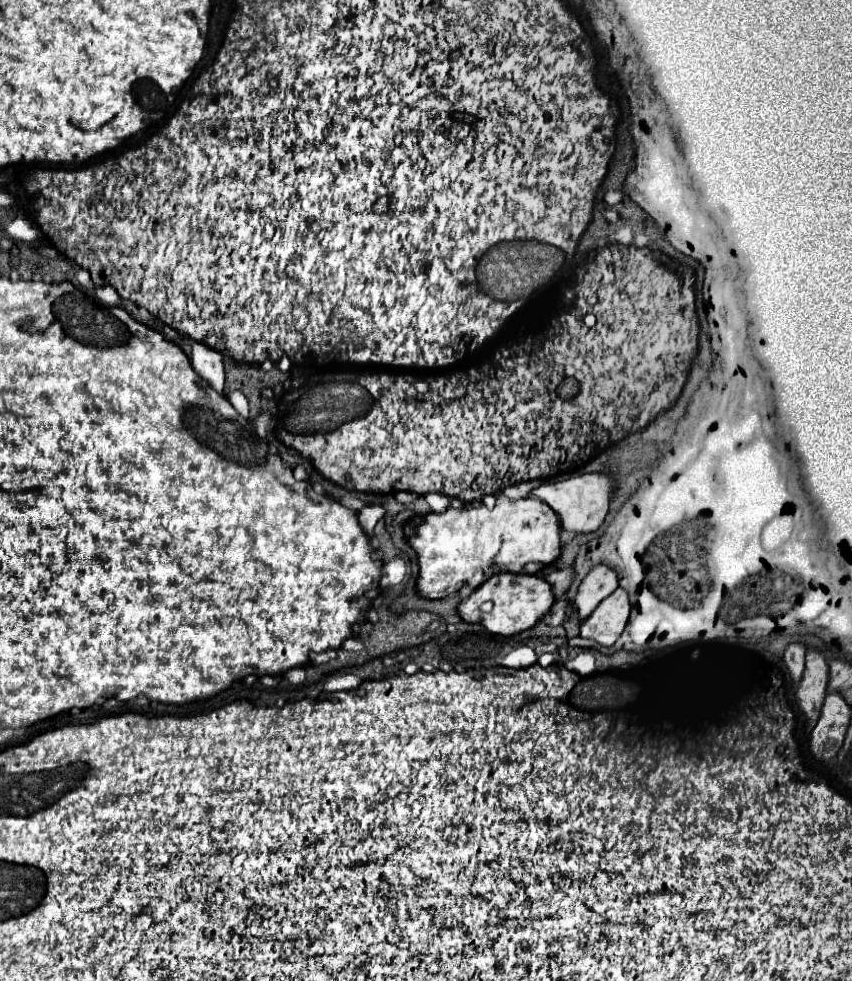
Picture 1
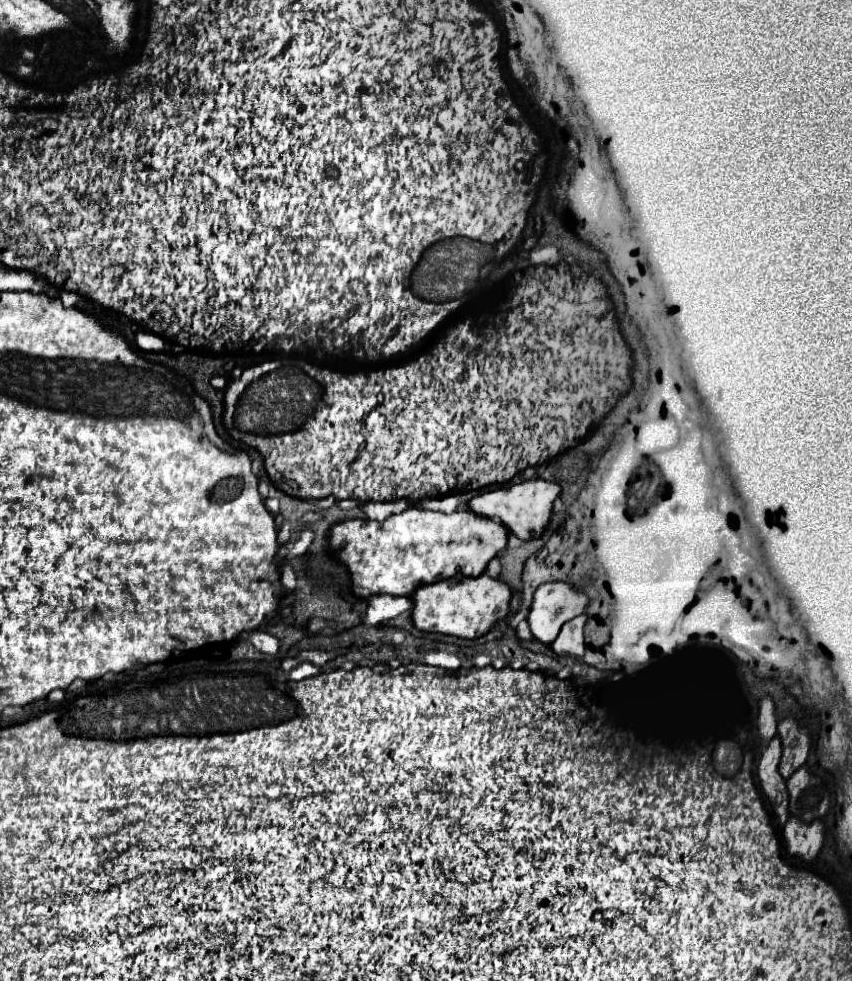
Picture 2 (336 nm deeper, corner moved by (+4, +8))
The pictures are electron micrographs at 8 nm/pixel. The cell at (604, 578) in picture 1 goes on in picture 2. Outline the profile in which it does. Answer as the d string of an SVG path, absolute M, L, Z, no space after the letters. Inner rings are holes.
M544 583L534 593L534 603L528 611L528 627L534 639L550 645L564 623L584 613L588 597L568 583Z

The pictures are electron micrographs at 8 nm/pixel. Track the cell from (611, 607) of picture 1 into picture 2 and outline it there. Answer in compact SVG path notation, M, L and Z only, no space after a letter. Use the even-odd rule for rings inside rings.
M578 615L574 617L572 621L568 621L558 639L552 643L552 651L558 655L558 657L564 657L564 655L570 655L570 657L578 657L582 659L584 657L584 625L586 625L586 615Z

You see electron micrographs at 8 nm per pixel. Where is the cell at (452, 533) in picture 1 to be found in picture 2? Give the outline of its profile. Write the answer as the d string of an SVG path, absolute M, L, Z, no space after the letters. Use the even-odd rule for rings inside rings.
M408 507L402 513L390 515L384 523L364 519L334 523L326 551L346 565L352 575L352 593L364 599L382 591L416 591L420 585L454 575L478 577L488 561L506 547L506 539L508 531L500 523L472 515L472 511L446 515Z

